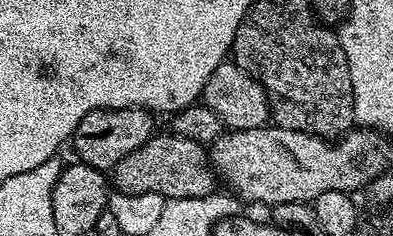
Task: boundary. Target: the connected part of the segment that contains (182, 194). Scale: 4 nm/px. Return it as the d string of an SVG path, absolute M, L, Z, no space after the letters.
M157 133L111 168L111 183L123 194L159 194L166 200L212 195L216 188L213 186L218 186L219 180L209 162L209 152L202 144L182 135Z

